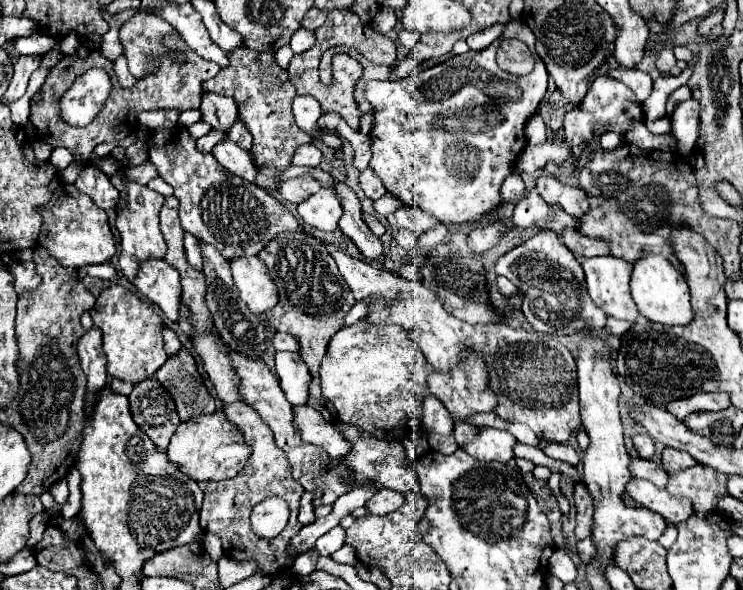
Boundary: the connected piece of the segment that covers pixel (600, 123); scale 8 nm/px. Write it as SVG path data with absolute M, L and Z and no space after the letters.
M608 75L596 77L580 105L580 111L570 111L564 117L564 133L566 133L564 141L568 145L580 145L594 137L600 137L604 131L616 131L624 135L630 129L630 123L640 117L642 117L642 103L638 103L636 95L622 81L612 79Z

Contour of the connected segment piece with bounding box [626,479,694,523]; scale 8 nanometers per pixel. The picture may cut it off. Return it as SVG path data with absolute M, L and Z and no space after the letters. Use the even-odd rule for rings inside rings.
M632 479L626 485L628 493L632 499L636 499L640 505L650 507L652 511L660 513L664 519L678 523L688 519L688 515L692 515L692 503L688 503L688 499L680 499L674 495L668 495L668 491L654 487L654 483L646 481L646 479Z

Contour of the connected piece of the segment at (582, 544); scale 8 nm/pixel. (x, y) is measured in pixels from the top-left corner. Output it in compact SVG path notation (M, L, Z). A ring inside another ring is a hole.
M592 537L578 541L578 555L580 555L580 559L588 559L588 557L596 555L596 545L594 545Z

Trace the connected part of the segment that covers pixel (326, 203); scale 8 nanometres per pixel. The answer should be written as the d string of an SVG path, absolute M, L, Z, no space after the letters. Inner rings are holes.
M320 189L308 201L298 205L300 221L324 233L332 233L338 229L340 215L342 215L342 207L332 189Z

